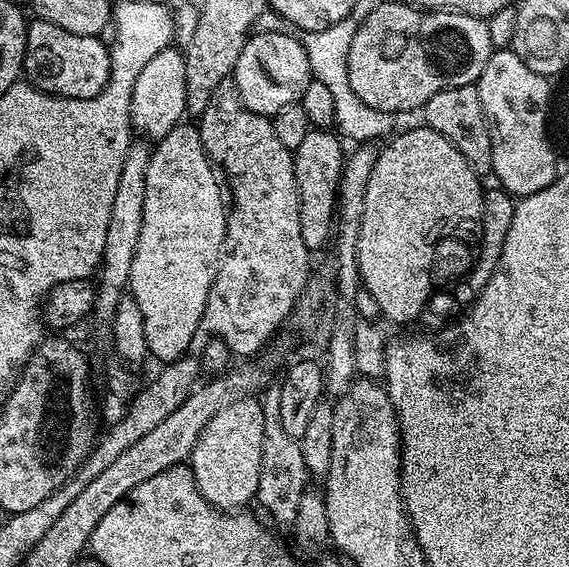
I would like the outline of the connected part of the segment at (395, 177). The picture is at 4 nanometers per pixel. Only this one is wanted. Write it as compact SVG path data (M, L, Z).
M425 126L400 132L389 141L391 144L386 149L378 152L372 166L368 194L364 194L364 218L360 222L358 243L361 287L376 298L382 316L394 324L416 319L431 303L432 298L426 295L426 264L430 264L430 244L434 244L434 236L455 232L459 238L466 238L481 233L484 191L484 184L478 181L481 180L479 173L466 161L464 154L444 138L444 134L436 134L436 130Z

